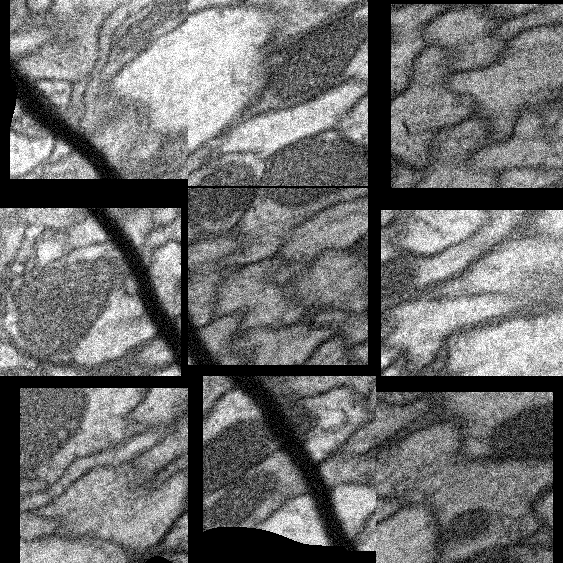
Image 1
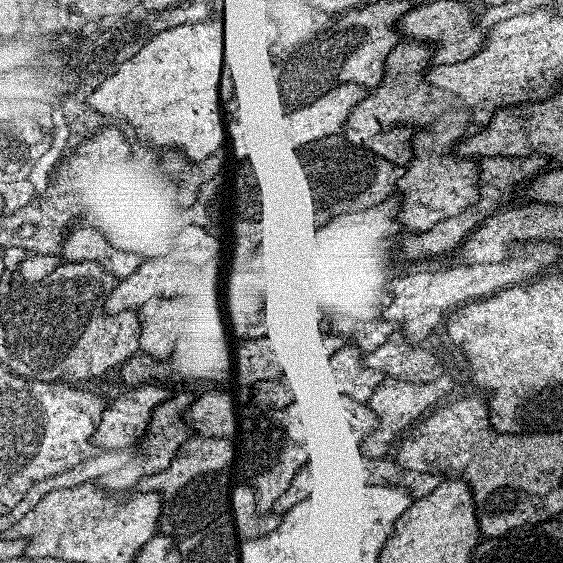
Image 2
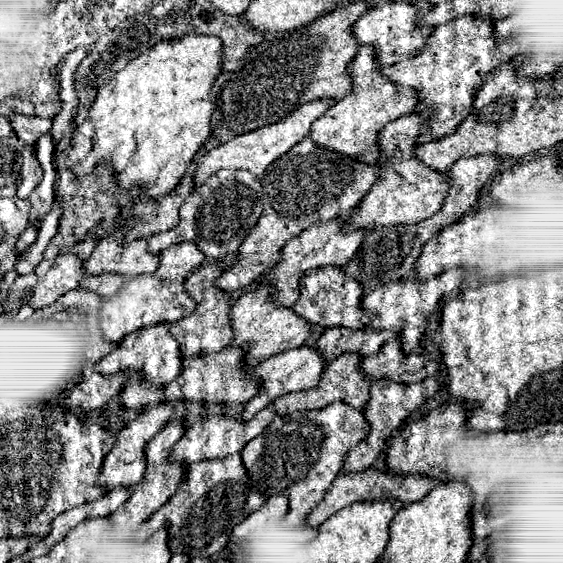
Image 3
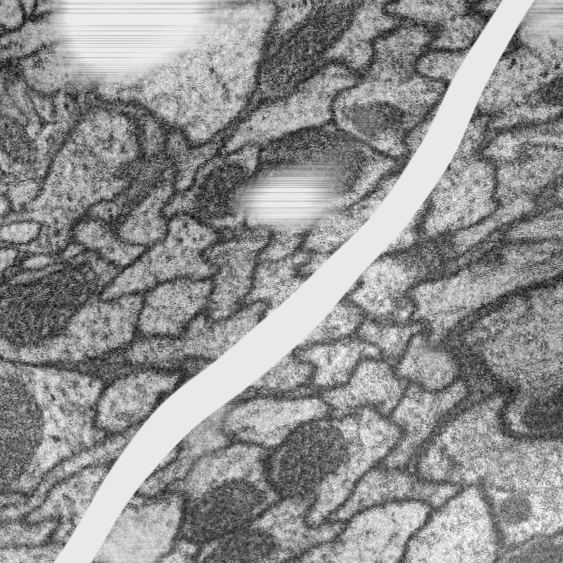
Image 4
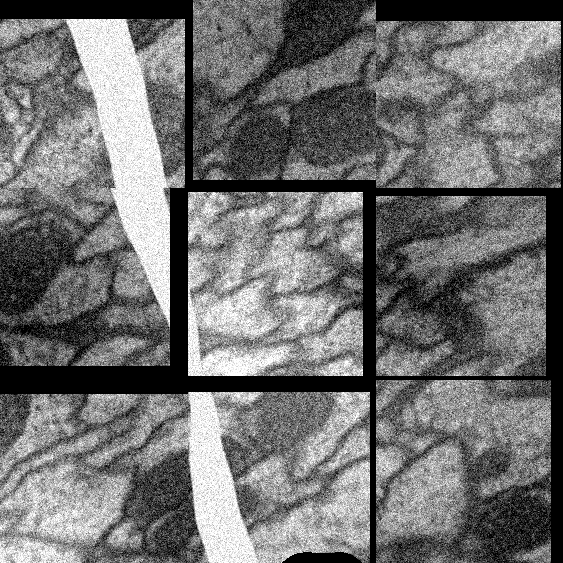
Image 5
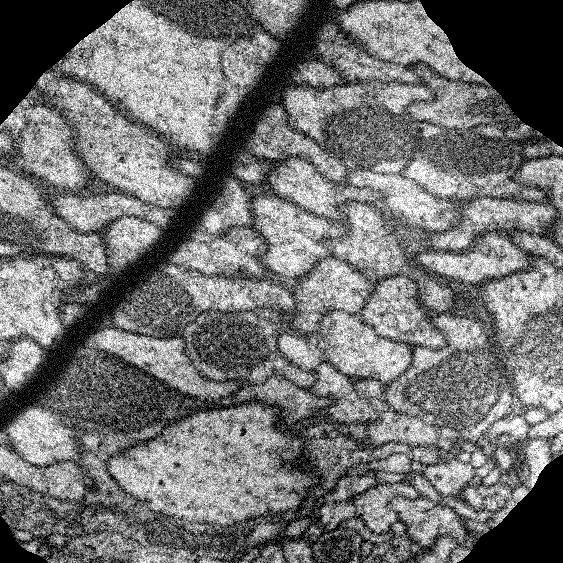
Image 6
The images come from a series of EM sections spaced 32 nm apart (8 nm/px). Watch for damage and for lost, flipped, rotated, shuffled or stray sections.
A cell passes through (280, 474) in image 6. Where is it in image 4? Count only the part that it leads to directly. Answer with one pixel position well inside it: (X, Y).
(201, 72)

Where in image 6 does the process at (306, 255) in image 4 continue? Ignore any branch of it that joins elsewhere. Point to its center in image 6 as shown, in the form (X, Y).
(292, 233)

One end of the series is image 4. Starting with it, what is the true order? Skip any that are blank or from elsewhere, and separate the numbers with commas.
4, 5, 2, 1, 3, 6

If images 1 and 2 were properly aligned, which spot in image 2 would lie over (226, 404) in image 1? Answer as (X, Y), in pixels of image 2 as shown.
(185, 455)

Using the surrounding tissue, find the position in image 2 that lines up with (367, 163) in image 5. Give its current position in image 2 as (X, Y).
(353, 212)

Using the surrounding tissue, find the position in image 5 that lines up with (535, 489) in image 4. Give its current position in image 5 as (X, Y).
(518, 441)

